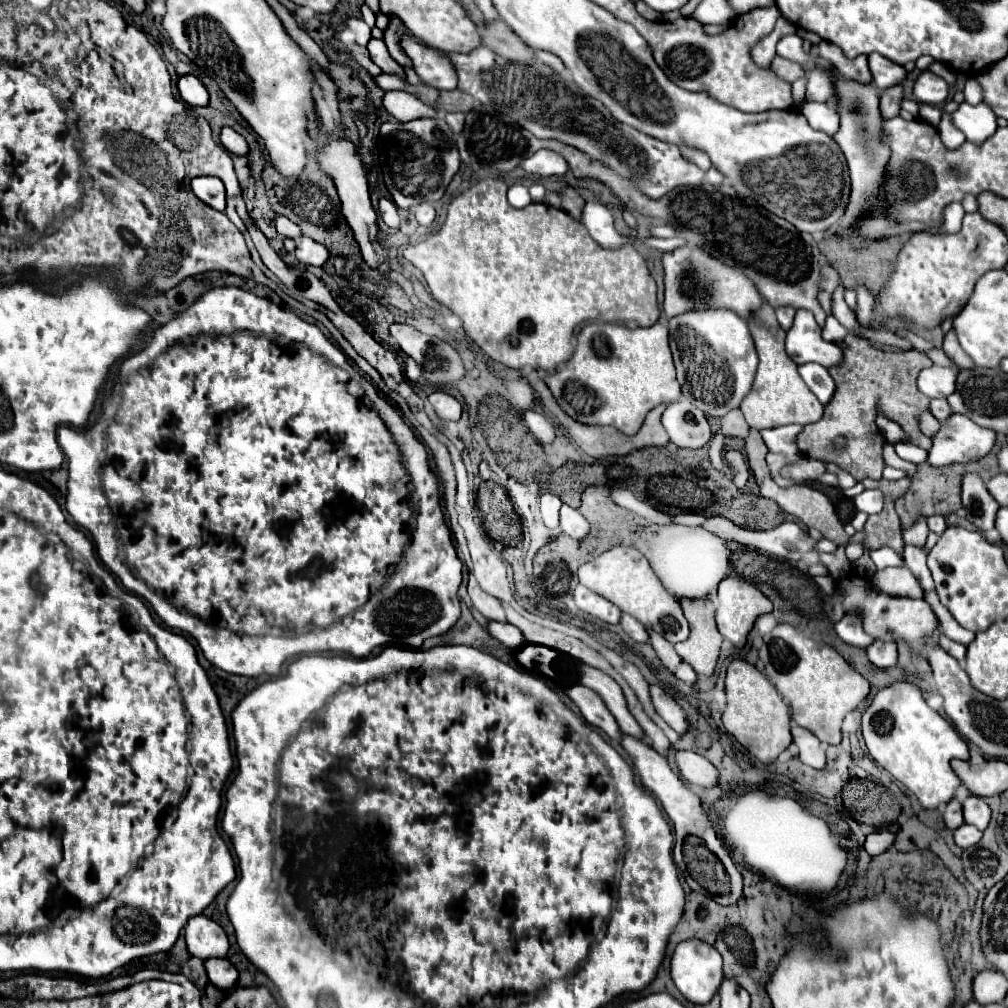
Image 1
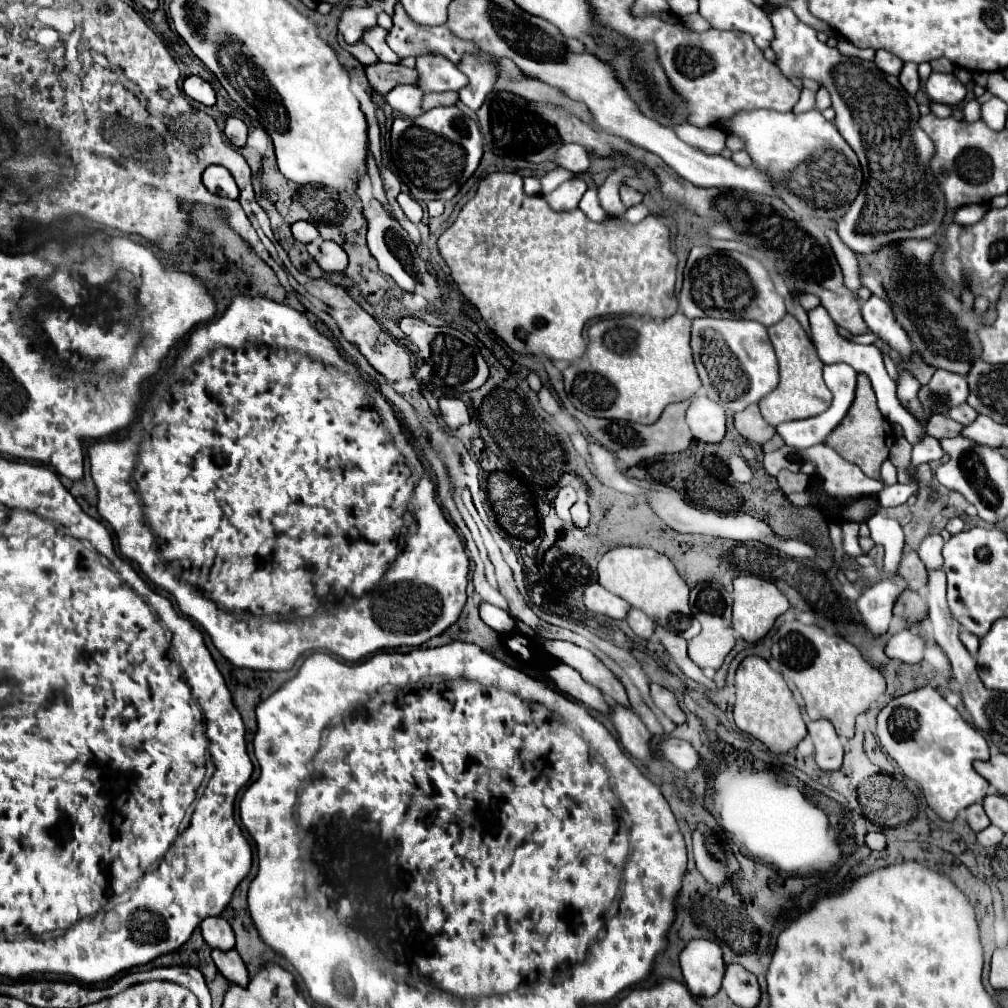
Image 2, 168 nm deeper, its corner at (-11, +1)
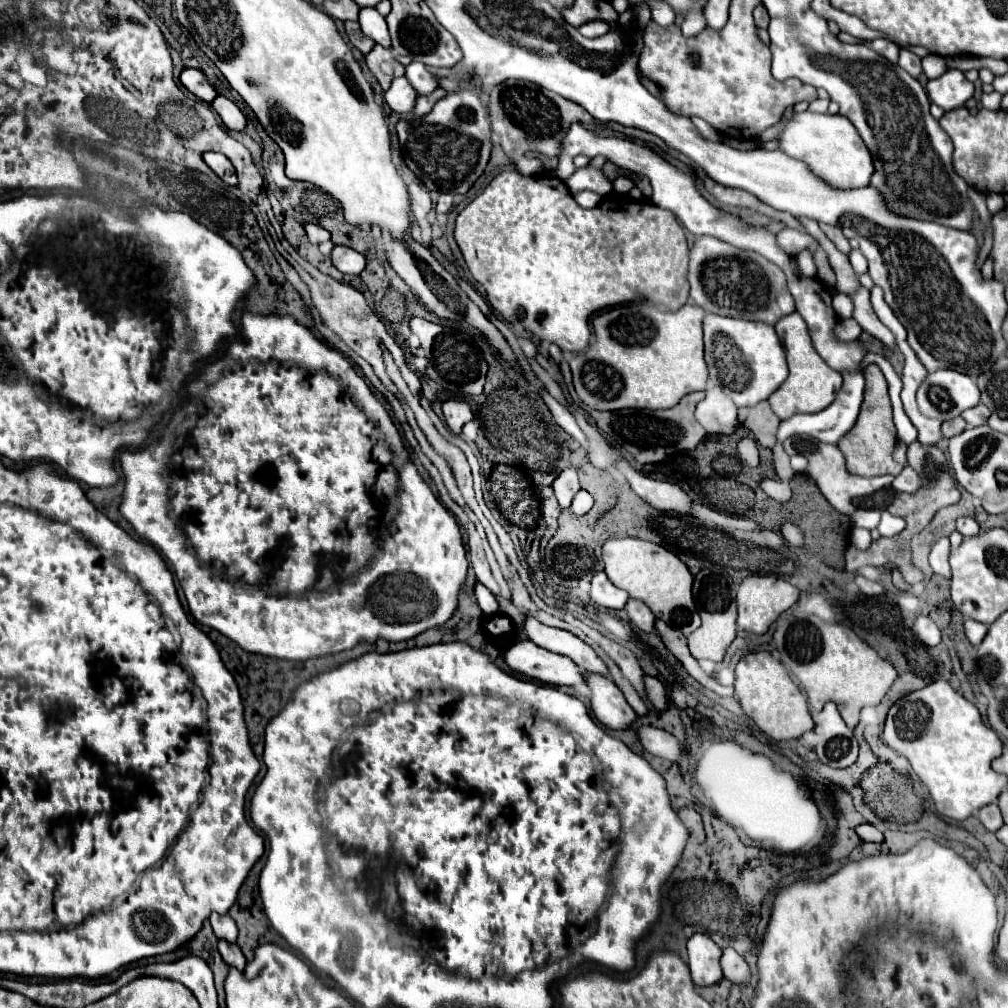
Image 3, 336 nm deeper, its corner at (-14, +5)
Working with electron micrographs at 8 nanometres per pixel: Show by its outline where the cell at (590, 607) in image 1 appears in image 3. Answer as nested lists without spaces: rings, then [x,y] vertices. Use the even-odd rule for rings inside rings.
[[[601,571],[601,573],[595,573],[595,577],[591,579],[591,601],[605,607],[605,609],[617,611],[627,605],[629,595],[623,589],[615,587],[607,579],[607,575]]]

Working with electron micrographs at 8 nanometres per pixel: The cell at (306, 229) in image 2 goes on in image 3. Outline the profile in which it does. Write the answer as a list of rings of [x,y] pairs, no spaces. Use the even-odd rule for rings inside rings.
[[[305,223],[303,229],[305,229],[309,241],[315,243],[315,245],[319,245],[319,243],[323,243],[323,241],[327,241],[327,239],[331,237],[331,235],[321,227],[321,225],[315,225],[315,223]]]

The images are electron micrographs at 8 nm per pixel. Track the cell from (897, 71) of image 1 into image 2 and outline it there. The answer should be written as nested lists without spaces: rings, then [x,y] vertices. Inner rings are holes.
[[[878,49],[878,51],[876,51],[874,61],[876,61],[876,65],[878,65],[884,73],[888,73],[888,75],[898,75],[900,69],[902,69],[902,65],[904,65],[902,59],[898,59],[896,55],[892,55],[892,53],[884,51],[884,49]]]

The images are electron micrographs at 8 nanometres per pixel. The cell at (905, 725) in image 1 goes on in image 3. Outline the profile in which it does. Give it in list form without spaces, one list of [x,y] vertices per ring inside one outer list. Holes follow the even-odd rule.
[[[933,681],[931,685],[901,697],[887,713],[885,743],[907,757],[917,777],[929,789],[937,813],[963,821],[973,811],[987,803],[995,803],[1007,777],[991,769],[991,761],[1001,755],[1001,741],[989,729],[973,703],[953,691],[947,681]]]

